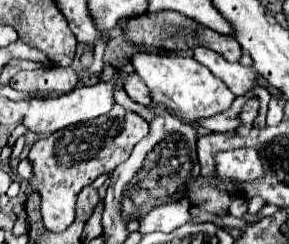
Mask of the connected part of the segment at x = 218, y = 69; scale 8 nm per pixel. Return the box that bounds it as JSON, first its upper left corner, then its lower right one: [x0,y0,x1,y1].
[194,48,256,96]

